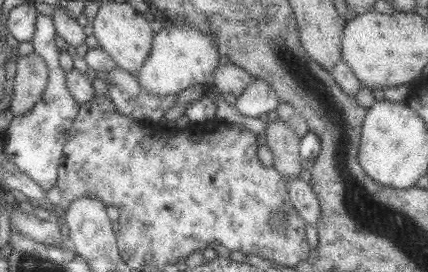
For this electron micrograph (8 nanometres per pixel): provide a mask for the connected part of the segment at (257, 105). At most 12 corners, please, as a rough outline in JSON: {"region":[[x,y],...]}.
{"region":[[256,77],[238,96],[244,117],[275,111],[280,99],[272,85]]}

